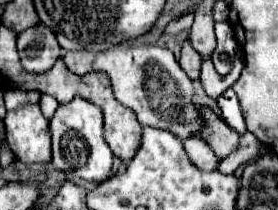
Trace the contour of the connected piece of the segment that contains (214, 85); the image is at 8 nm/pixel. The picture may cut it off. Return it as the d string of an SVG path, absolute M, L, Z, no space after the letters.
M236 57L233 61L232 71L226 76L221 76L215 71L211 59L203 61L203 65L201 65L201 85L203 85L205 93L207 93L213 101L217 101L217 97L219 97L223 91L227 91L227 89L237 81L242 69L243 62L240 58Z

